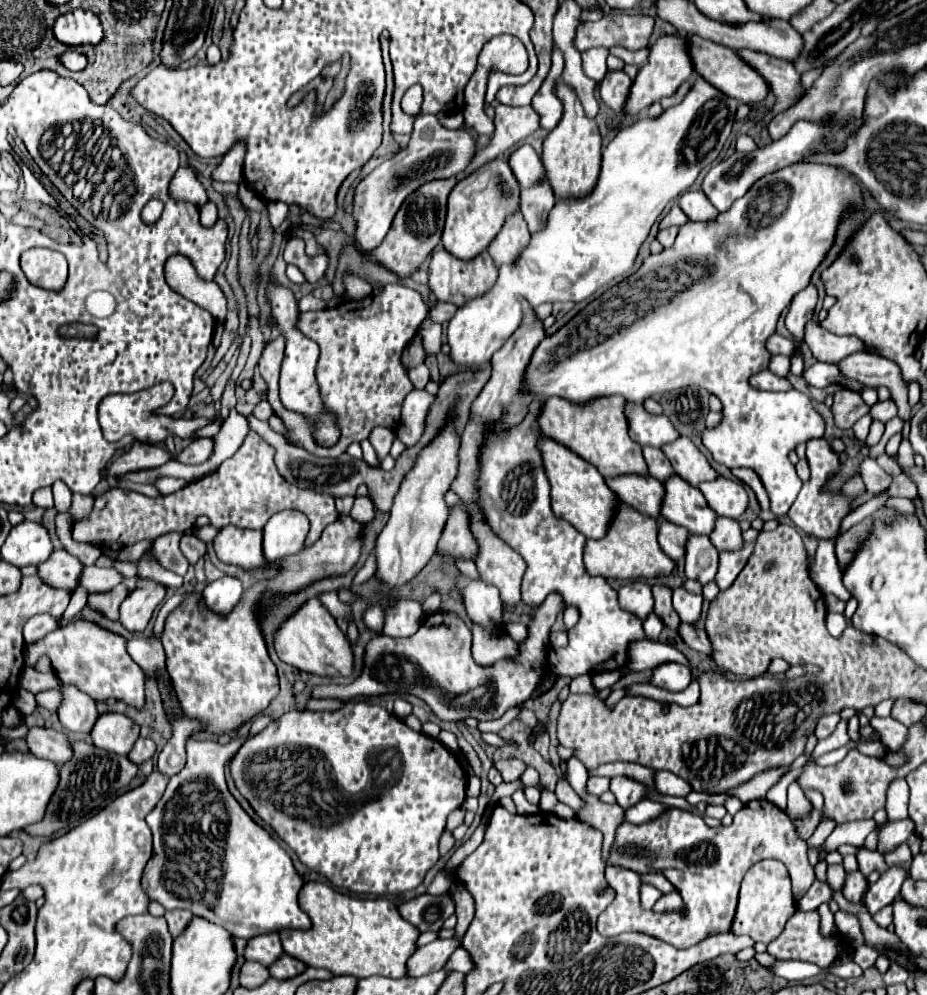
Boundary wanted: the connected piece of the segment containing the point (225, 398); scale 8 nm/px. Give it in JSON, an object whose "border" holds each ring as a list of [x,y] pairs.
{"border":[[[229,380],[221,398],[222,408],[220,410],[219,417],[222,420],[225,420],[228,417],[230,408],[234,408],[237,404],[235,388],[235,382]]]}

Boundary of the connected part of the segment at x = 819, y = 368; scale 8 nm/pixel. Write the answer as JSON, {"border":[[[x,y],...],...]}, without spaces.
{"border":[[[816,362],[808,370],[802,372],[802,378],[814,386],[814,388],[826,388],[830,384],[836,384],[840,378],[844,378],[838,370],[838,366],[828,364],[828,362]]]}

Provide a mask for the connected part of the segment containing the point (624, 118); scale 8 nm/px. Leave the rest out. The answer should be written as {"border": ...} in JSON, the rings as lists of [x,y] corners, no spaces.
{"border":[[[678,34],[658,38],[658,42],[650,48],[648,62],[640,68],[638,76],[634,78],[634,84],[630,88],[630,94],[626,98],[626,106],[624,106],[622,114],[620,116],[614,116],[614,118],[608,118],[606,120],[606,128],[610,132],[616,132],[616,130],[624,128],[626,124],[638,120],[646,108],[650,108],[654,102],[658,102],[658,100],[674,94],[678,90],[678,86],[682,82],[686,82],[692,74],[694,74],[694,70],[692,70],[692,62],[690,62],[690,56],[688,56],[684,38],[678,36]]]}

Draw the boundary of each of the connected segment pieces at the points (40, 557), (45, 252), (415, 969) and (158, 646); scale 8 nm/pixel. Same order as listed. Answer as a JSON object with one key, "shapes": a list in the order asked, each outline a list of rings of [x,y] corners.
{"shapes":[[[[22,522],[14,526],[2,546],[2,560],[22,568],[30,564],[40,564],[52,554],[52,542],[42,524]]],[[[30,248],[22,254],[22,270],[26,278],[40,288],[60,290],[68,276],[66,258],[48,248]]],[[[448,938],[448,940],[434,940],[418,948],[406,962],[406,976],[424,976],[440,970],[440,966],[444,966],[450,954],[456,950],[456,944],[458,942],[454,942],[454,938]]],[[[134,638],[126,644],[132,660],[150,676],[158,676],[158,668],[164,666],[164,648],[162,642],[152,638]]]]}

